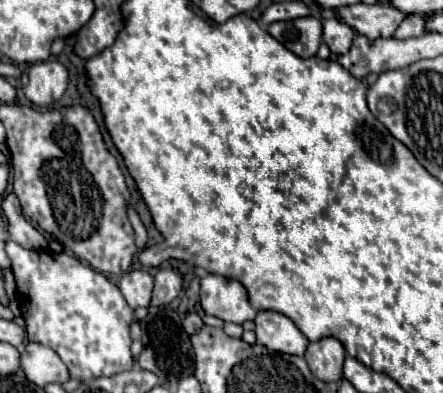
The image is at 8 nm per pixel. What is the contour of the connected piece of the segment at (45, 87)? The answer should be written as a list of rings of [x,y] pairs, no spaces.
[[[41,61],[31,65],[29,69],[29,85],[25,87],[25,95],[31,103],[43,107],[61,99],[67,85],[69,85],[69,71],[63,63]]]

